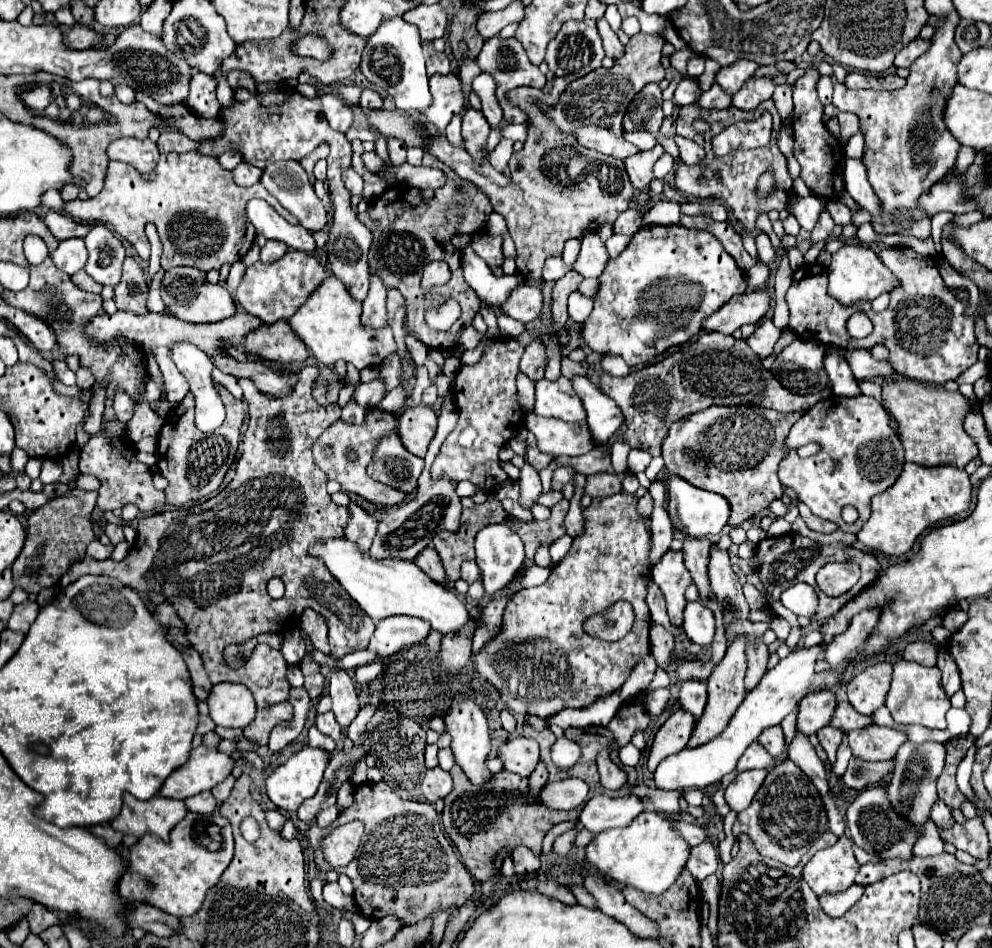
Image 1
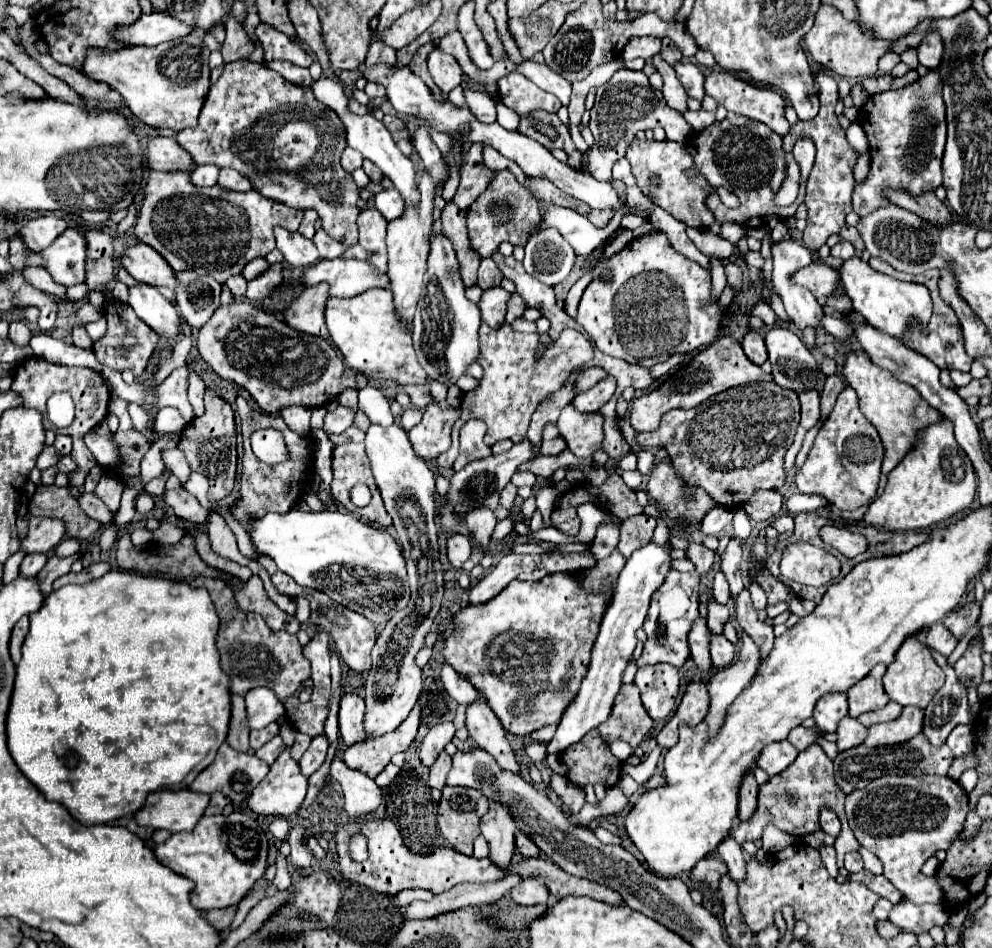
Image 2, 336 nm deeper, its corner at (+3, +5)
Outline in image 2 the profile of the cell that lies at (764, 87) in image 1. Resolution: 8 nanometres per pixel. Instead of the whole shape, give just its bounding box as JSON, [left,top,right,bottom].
[705,71,789,135]

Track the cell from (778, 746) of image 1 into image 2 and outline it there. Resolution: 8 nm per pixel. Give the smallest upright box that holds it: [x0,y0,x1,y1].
[787,725,815,751]

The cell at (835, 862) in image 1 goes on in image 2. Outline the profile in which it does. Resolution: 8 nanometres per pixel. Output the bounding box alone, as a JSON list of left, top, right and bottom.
[845,851,863,873]

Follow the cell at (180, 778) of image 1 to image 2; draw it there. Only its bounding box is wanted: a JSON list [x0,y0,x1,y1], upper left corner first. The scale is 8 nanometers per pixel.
[189,743,269,803]

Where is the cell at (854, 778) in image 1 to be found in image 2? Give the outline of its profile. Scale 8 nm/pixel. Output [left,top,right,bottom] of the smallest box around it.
[835,735,953,793]

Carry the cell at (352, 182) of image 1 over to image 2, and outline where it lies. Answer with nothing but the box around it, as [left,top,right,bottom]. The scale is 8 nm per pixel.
[341,147,363,173]

